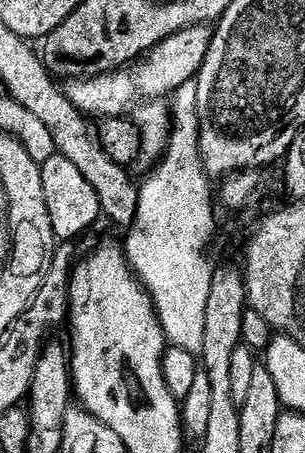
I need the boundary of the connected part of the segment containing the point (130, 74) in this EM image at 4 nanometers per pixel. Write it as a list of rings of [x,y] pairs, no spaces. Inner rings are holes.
[[[207,24],[190,26],[163,40],[143,59],[131,66],[125,66],[115,72],[107,72],[87,80],[67,81],[66,91],[70,102],[89,118],[107,118],[124,116],[145,102],[156,102],[161,98],[169,97],[186,82],[196,79],[196,75],[200,73],[206,62],[212,33],[213,29]]]

